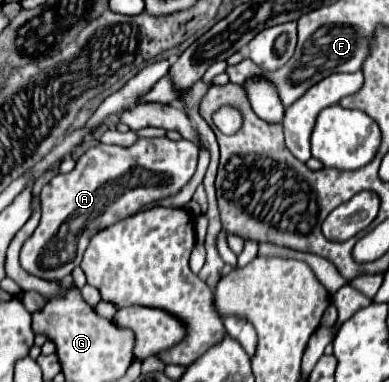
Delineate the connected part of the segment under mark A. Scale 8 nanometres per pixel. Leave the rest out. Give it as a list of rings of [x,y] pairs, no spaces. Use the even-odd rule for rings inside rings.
[[[138,138],[138,142],[128,148],[116,144],[96,144],[88,148],[76,160],[72,172],[56,174],[42,188],[42,220],[20,250],[22,268],[44,280],[68,276],[82,262],[96,232],[136,214],[146,204],[178,194],[194,176],[196,164],[198,146],[188,140]]]

